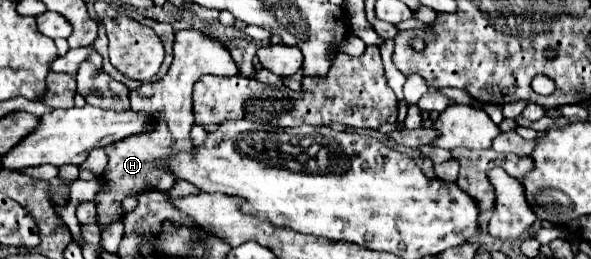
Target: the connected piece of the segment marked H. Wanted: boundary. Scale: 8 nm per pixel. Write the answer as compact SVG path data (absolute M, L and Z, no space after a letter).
M182 30L182 32L176 32L176 38L174 38L174 60L168 74L158 82L142 84L140 88L130 92L132 110L136 114L152 116L154 128L136 136L128 136L104 148L108 154L108 166L104 170L104 192L100 192L96 198L100 226L108 226L110 222L124 216L122 200L126 196L136 196L138 192L144 192L144 188L156 188L164 192L174 186L176 178L172 176L172 172L166 172L162 162L168 160L170 156L176 156L182 152L190 154L196 150L190 140L190 128L194 124L192 86L204 74L232 76L232 74L238 74L238 68L232 56L224 50L224 46L218 40L212 40L198 30Z

